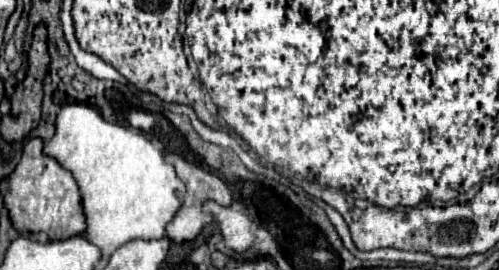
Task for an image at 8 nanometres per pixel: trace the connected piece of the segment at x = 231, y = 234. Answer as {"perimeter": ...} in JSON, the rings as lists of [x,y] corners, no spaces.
{"perimeter":[[[214,200],[204,202],[202,210],[214,216],[214,220],[220,226],[220,232],[224,236],[226,248],[242,254],[242,252],[246,252],[252,246],[252,242],[254,242],[252,220],[246,214],[236,212],[232,208],[218,206]]]}

